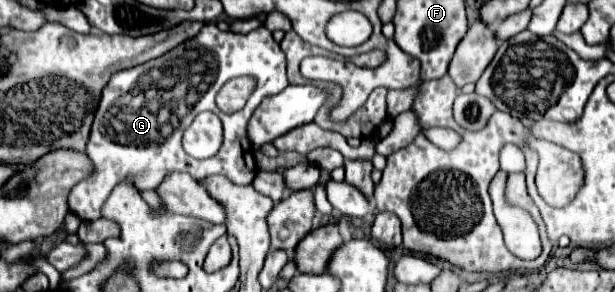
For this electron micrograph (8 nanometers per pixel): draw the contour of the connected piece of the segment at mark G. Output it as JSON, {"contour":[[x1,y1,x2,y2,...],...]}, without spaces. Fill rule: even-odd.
{"contour":[[214,22,204,24,194,40,186,40,178,48,166,52,166,56,116,72,102,92,90,142,86,146,86,154,94,162,96,172,72,188,68,200,70,210,84,222,102,218,102,204,108,200,112,188,126,176,144,182,156,180,156,188,170,172,186,172,196,180,220,174,240,186,252,184,258,166,254,148,246,136,248,120,264,98,282,92,288,84,284,52,268,28,236,34,222,32],[236,76,254,76,256,88,240,112,224,114,218,110,214,98,218,90],[202,110,220,116,224,124,224,144,214,158,194,160,182,150,180,140,182,132]]}

